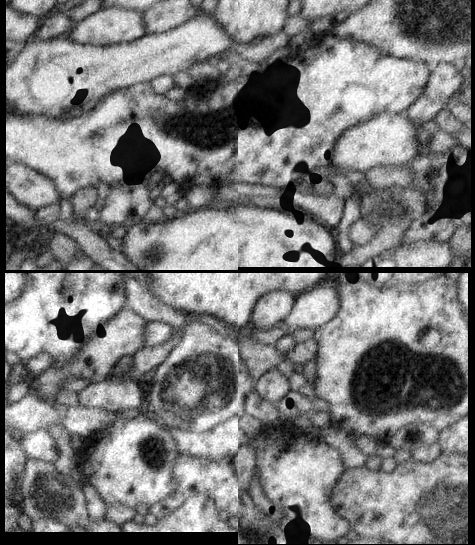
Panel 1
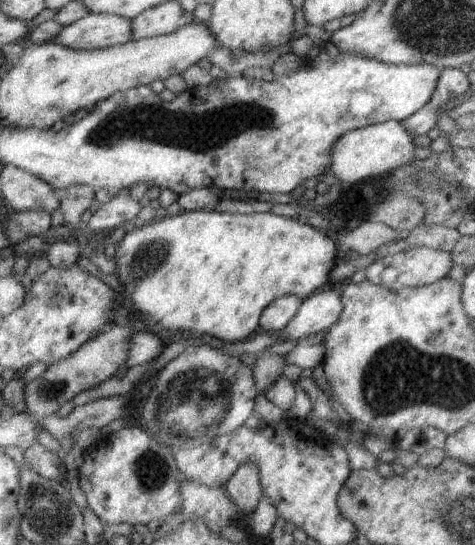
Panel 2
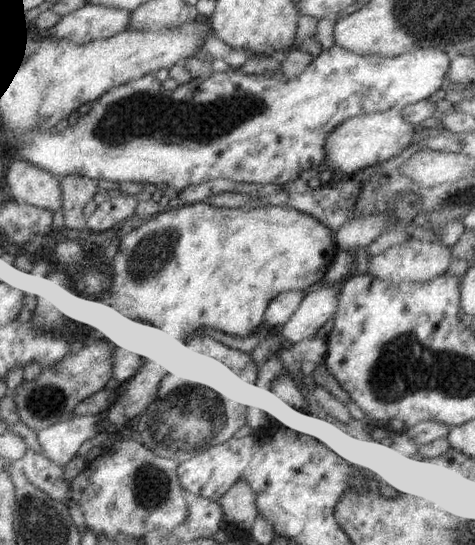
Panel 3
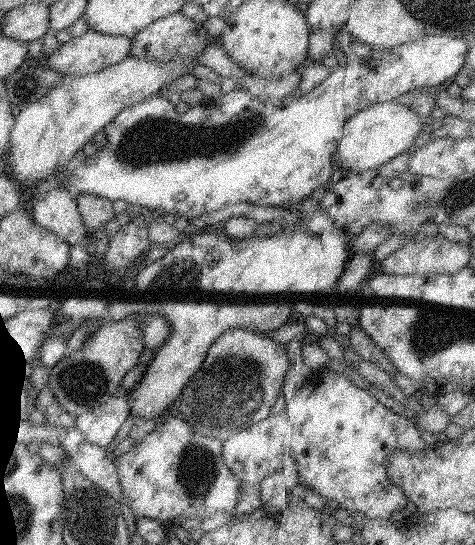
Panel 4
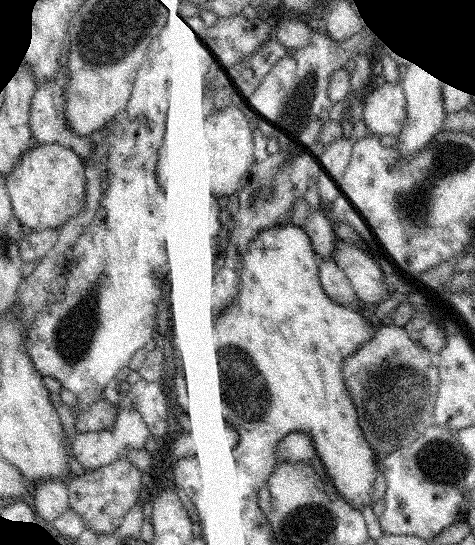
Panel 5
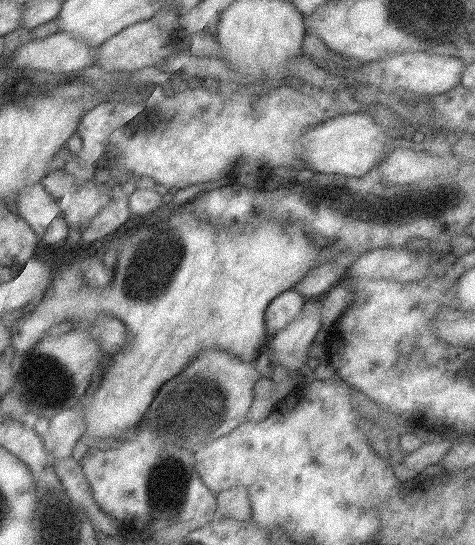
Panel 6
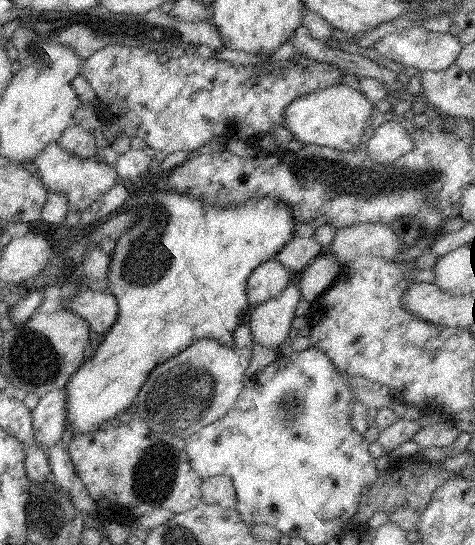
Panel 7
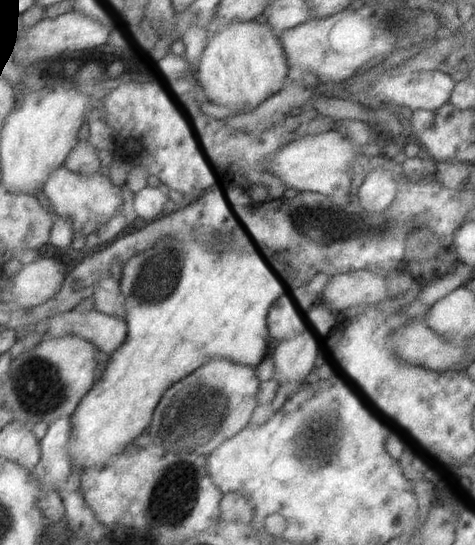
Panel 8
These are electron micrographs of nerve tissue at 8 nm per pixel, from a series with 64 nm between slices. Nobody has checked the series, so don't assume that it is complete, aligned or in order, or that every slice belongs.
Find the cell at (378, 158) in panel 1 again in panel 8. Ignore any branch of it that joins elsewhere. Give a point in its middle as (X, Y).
(322, 163)

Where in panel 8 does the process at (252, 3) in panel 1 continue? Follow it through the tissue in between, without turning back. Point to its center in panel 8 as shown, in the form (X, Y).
(245, 66)

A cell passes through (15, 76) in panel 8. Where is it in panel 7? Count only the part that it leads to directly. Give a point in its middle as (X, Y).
(1, 35)

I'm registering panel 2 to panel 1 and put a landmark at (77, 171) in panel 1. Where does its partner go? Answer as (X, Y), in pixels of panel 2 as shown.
(71, 174)

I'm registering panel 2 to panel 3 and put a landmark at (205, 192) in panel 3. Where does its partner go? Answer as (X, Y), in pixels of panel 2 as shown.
(202, 199)

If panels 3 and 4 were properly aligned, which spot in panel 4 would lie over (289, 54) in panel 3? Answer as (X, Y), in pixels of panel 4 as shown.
(301, 66)

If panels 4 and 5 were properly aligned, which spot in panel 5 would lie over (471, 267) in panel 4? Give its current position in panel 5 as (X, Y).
(358, 134)

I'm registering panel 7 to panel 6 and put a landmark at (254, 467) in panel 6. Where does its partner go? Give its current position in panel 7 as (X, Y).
(242, 453)

